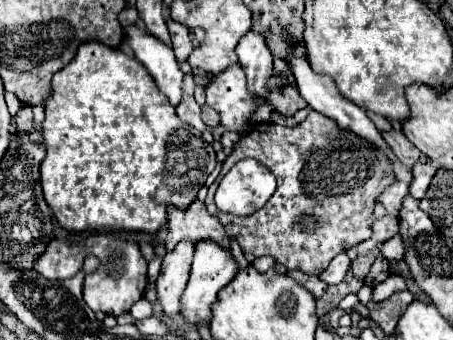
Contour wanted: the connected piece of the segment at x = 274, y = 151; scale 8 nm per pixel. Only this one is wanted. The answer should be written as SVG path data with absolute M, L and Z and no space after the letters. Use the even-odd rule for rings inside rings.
M309 112L297 128L273 122L249 126L245 136L235 142L219 176L225 176L229 168L243 158L255 158L275 174L277 190L269 198L269 204L245 218L219 212L213 202L215 186L221 180L217 178L205 198L207 210L221 220L229 236L237 238L243 252L255 256L269 254L279 264L303 270L311 276L319 276L327 270L339 252L347 252L373 236L373 210L379 202L379 194L395 182L391 154L377 150L371 142L349 130L341 130L335 120L319 112ZM303 216L313 216L317 220L315 228L305 228L299 222Z

